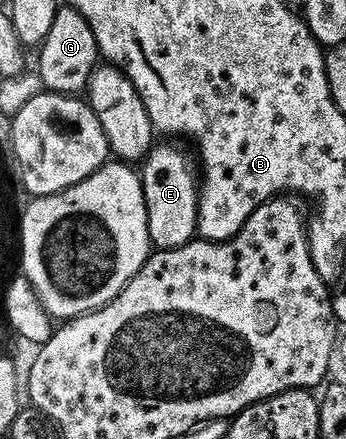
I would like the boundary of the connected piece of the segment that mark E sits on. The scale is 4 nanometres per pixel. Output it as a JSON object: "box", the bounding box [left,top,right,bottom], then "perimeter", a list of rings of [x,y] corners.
{"box":[139,142,199,249],"perimeter":[[[157,142],[139,164],[139,175],[149,215],[149,239],[154,249],[178,248],[194,239],[197,230],[199,188],[191,188],[185,166],[179,158],[182,149],[171,150],[171,142]]]}

